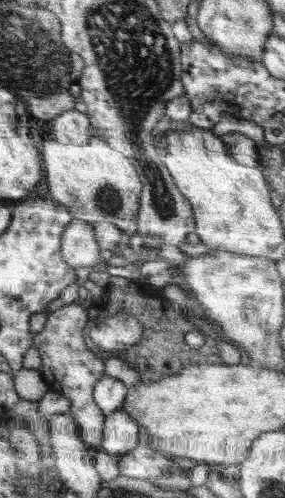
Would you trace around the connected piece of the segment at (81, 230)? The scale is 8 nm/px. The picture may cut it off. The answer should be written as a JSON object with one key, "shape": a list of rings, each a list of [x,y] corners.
{"shape":[[[72,218],[61,238],[61,255],[66,264],[84,274],[93,266],[104,264],[94,236],[93,223]]]}

